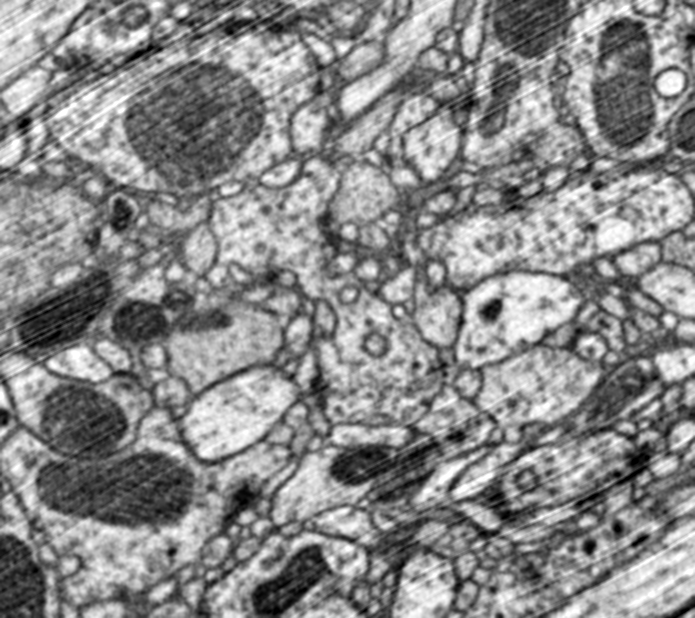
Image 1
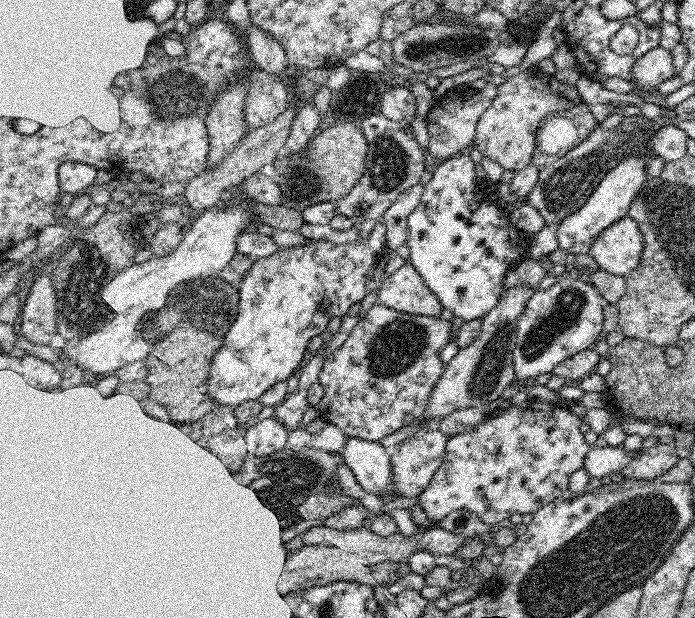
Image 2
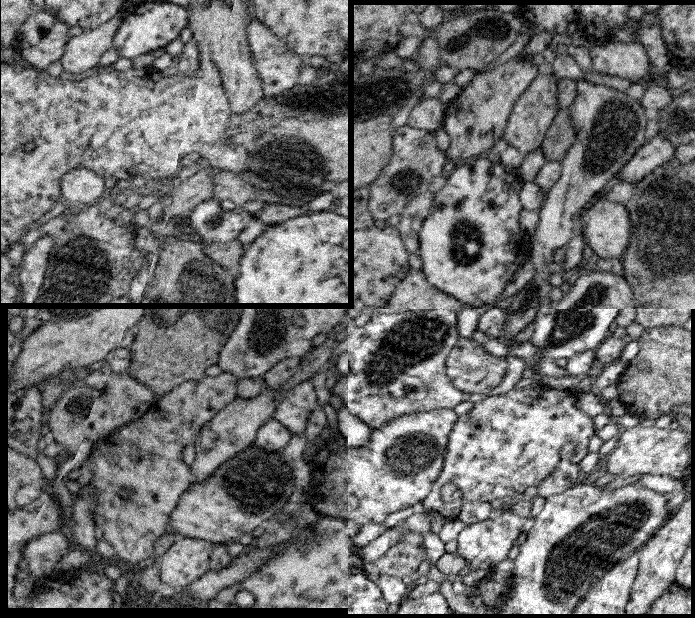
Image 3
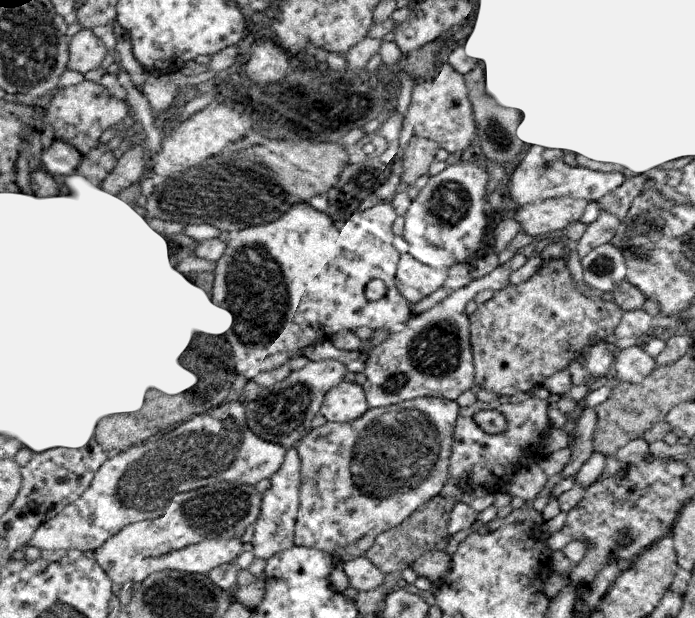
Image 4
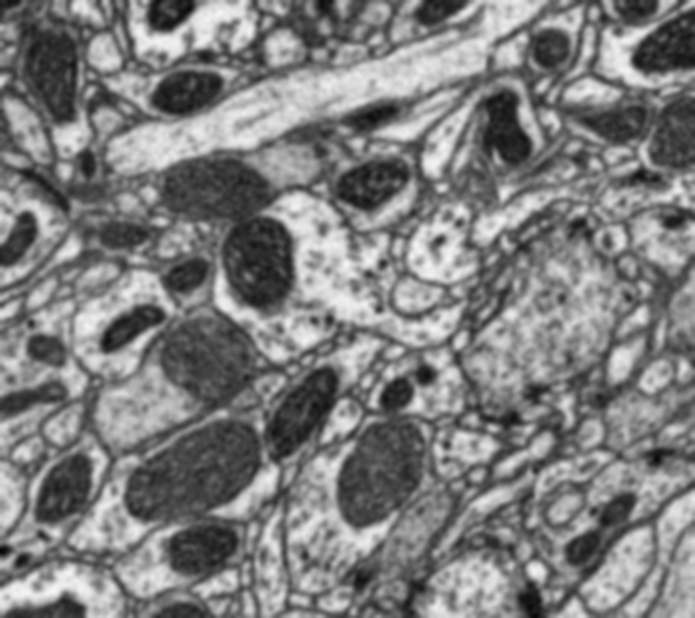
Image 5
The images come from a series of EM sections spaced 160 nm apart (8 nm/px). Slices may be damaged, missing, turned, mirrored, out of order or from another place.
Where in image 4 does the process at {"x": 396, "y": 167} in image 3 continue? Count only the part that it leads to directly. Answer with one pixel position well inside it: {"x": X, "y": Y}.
{"x": 420, "y": 153}

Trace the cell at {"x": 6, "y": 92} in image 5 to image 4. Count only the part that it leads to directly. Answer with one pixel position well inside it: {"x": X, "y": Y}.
{"x": 47, "y": 191}

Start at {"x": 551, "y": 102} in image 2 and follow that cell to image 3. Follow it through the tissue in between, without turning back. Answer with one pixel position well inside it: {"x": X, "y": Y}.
{"x": 529, "y": 119}

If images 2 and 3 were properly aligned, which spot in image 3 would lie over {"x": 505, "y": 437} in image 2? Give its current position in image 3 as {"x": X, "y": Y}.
{"x": 519, "y": 429}

